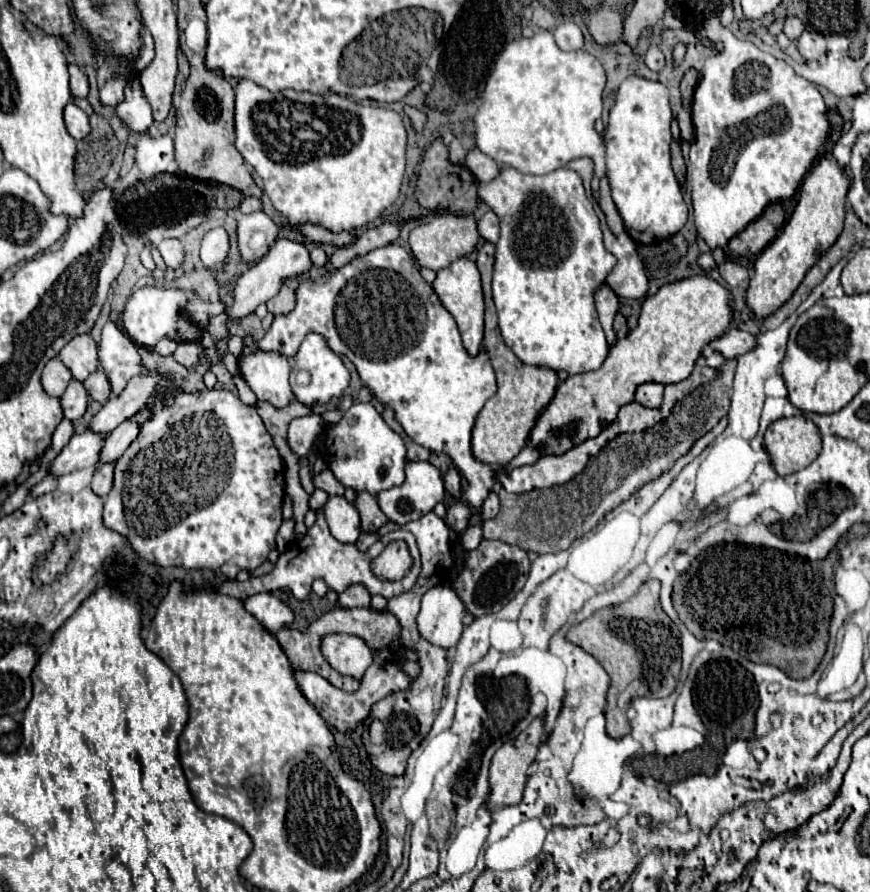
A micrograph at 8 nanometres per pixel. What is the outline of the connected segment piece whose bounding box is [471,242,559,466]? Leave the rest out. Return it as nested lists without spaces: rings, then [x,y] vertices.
[[[485,242],[477,256],[477,266],[483,280],[483,292],[485,292],[485,338],[483,346],[491,356],[495,374],[497,374],[497,394],[487,400],[483,410],[477,416],[471,448],[477,460],[491,464],[491,466],[505,466],[509,464],[529,442],[529,434],[539,420],[541,412],[547,408],[547,404],[553,400],[557,390],[557,374],[547,368],[527,366],[515,358],[511,348],[505,346],[499,326],[497,326],[497,312],[491,296],[491,280],[493,280],[493,264],[495,264],[495,244]]]

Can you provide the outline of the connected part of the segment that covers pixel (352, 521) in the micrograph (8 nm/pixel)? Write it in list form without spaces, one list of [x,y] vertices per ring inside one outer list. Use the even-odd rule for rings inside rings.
[[[331,496],[325,502],[323,510],[325,510],[329,530],[339,542],[351,542],[353,544],[359,538],[361,518],[359,518],[359,512],[355,510],[353,504],[349,504],[341,496]]]

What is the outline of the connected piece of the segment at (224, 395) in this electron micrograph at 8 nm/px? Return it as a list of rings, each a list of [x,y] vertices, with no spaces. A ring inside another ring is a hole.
[[[161,378],[159,386],[157,386],[157,394],[149,400],[153,404],[153,418],[149,422],[145,422],[141,426],[141,432],[135,440],[135,444],[131,444],[125,454],[115,462],[115,486],[107,496],[105,502],[105,510],[103,510],[103,522],[107,522],[107,528],[127,536],[127,540],[131,542],[133,550],[157,564],[157,566],[181,566],[181,568],[209,568],[209,570],[221,570],[227,578],[235,578],[239,570],[255,570],[257,566],[261,566],[267,560],[267,554],[273,550],[275,546],[275,536],[277,530],[283,522],[281,518],[281,504],[283,504],[283,496],[285,496],[285,466],[283,466],[283,458],[277,452],[277,448],[273,446],[273,440],[269,436],[269,432],[263,426],[263,420],[259,418],[257,410],[253,406],[247,406],[245,402],[241,402],[241,398],[229,390],[205,390],[201,394],[187,394],[187,392],[179,392],[175,400],[171,402],[161,402],[159,394],[163,392],[163,386],[171,384],[169,378]]]

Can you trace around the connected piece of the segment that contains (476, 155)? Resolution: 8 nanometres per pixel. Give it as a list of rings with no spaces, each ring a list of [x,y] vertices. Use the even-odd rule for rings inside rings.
[[[477,148],[467,154],[465,166],[475,176],[477,182],[491,182],[499,174],[499,166],[491,158],[487,158],[485,154],[481,154]]]

